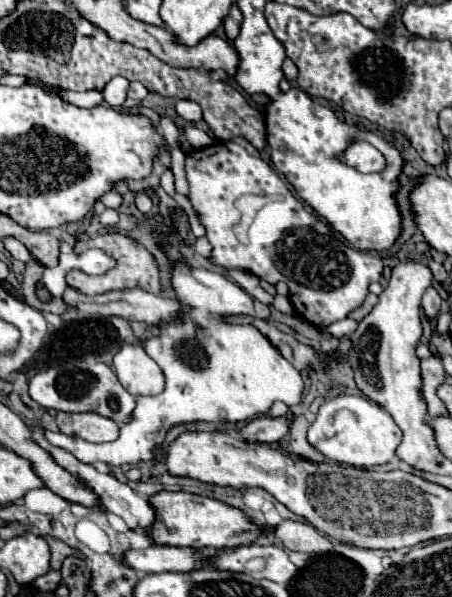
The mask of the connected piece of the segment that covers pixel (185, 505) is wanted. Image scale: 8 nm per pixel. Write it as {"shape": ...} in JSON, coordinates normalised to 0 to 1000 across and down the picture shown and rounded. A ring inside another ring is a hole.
{"shape":[[[350,824],[332,834],[332,841],[345,851],[345,878],[332,891],[345,911],[504,921],[558,911],[566,898],[588,898],[606,888],[606,881],[571,881],[531,851],[420,824]]]}

